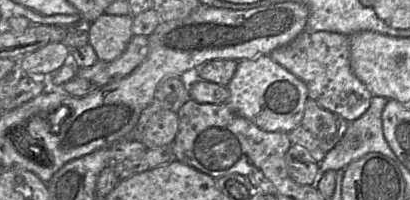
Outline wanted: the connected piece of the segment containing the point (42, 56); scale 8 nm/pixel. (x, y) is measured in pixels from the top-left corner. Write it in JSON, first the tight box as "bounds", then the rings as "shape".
{"bounds":[18,43,72,75],"shape":[[[51,43],[25,55],[18,62],[24,75],[52,75],[72,56],[72,50],[64,43]]]}

